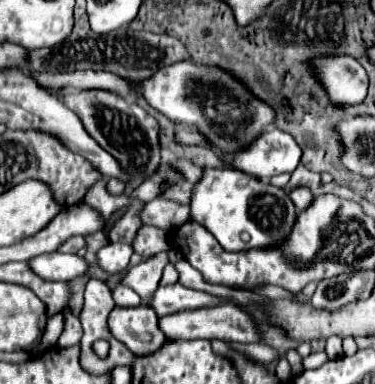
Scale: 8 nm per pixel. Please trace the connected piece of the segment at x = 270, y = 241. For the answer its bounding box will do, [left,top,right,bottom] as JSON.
[191,168,297,252]

